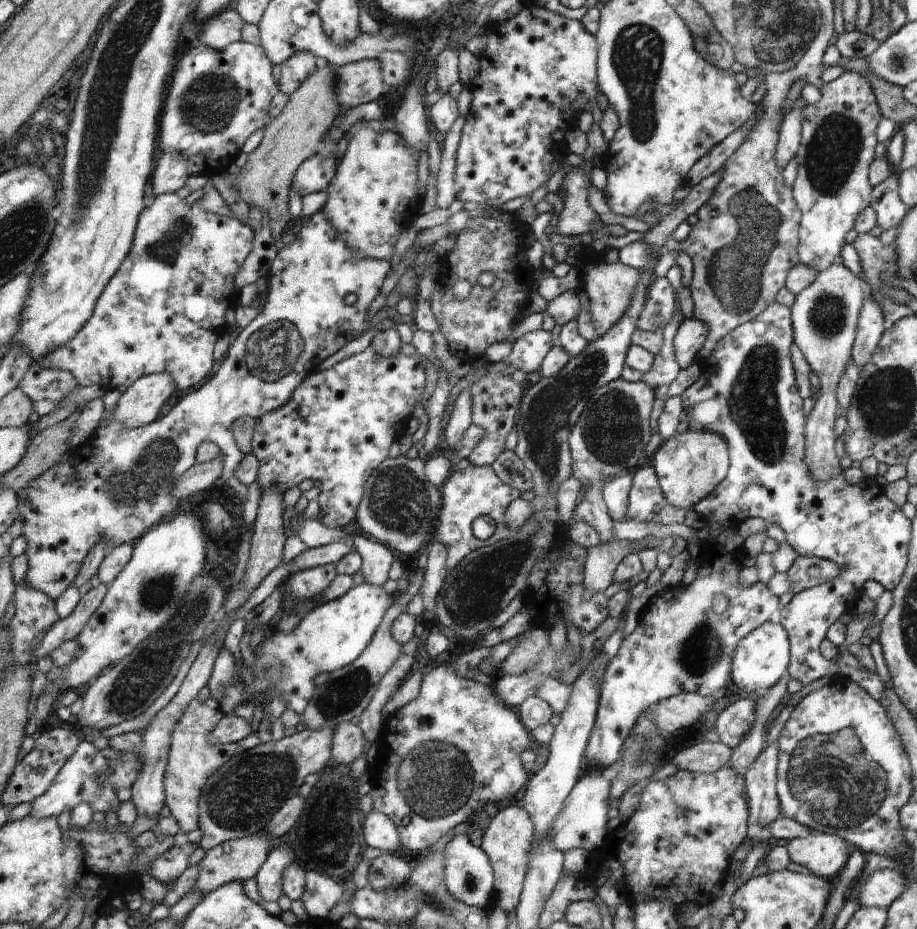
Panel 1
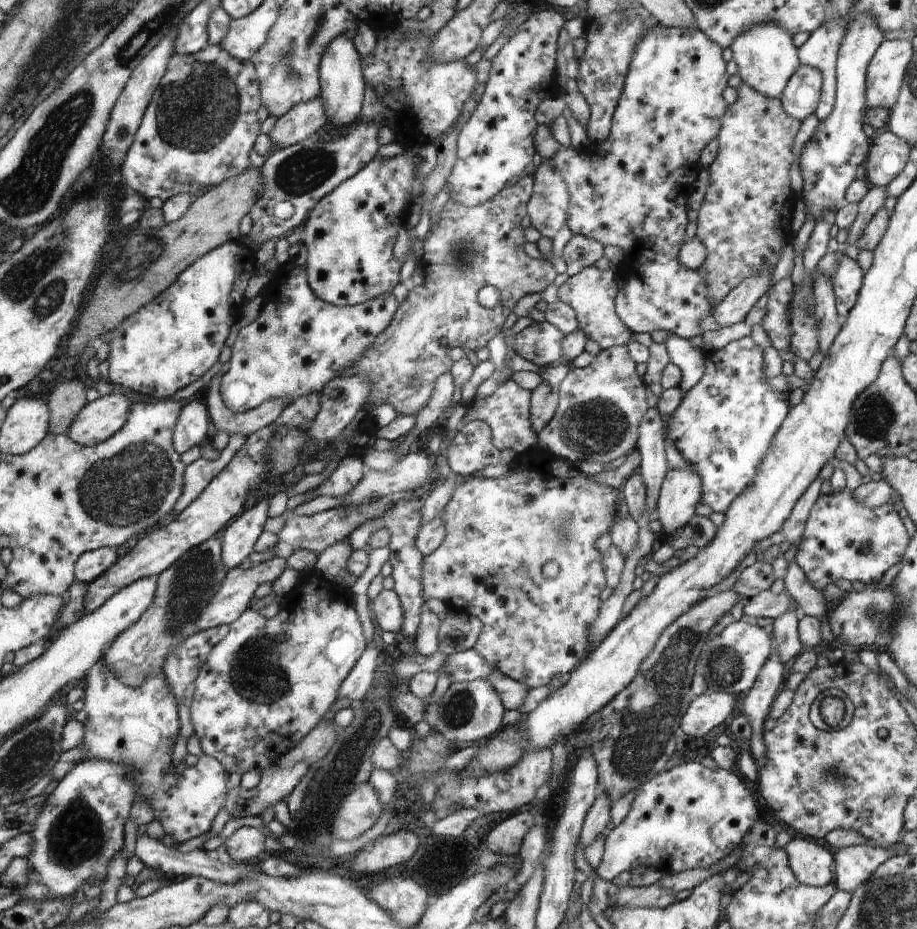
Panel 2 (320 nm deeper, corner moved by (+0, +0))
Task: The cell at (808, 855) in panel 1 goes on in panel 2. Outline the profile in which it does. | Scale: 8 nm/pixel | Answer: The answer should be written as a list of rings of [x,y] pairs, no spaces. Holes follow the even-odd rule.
[[[794,838],[785,846],[785,851],[799,883],[821,887],[834,882],[834,857],[824,846]]]

